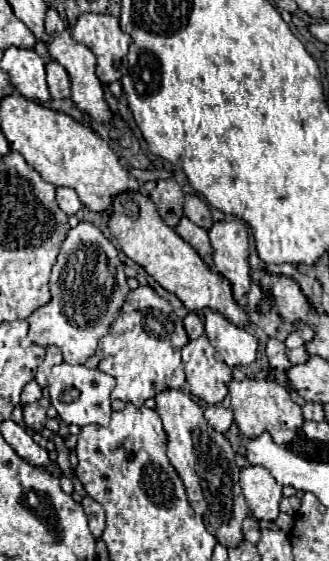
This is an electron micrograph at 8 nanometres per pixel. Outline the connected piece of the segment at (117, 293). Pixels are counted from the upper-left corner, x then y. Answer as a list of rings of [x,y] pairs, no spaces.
[[[82,221],[68,231],[60,247],[60,255],[52,267],[52,299],[28,317],[28,341],[40,347],[56,345],[66,363],[86,363],[88,357],[94,355],[98,341],[116,321],[116,315],[120,315],[120,307],[124,305],[128,291],[130,287],[126,281],[124,263],[118,259],[118,249],[96,225]]]

